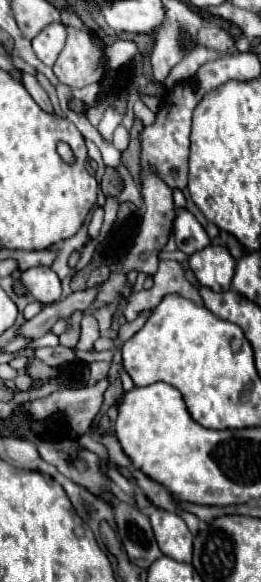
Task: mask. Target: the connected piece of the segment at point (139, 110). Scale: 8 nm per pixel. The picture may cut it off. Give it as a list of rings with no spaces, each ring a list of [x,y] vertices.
[[[136,102],[136,104],[134,104],[134,114],[142,120],[142,124],[144,124],[144,126],[148,126],[148,124],[152,124],[152,122],[154,122],[154,112],[152,112],[152,110],[148,110],[142,102]]]

